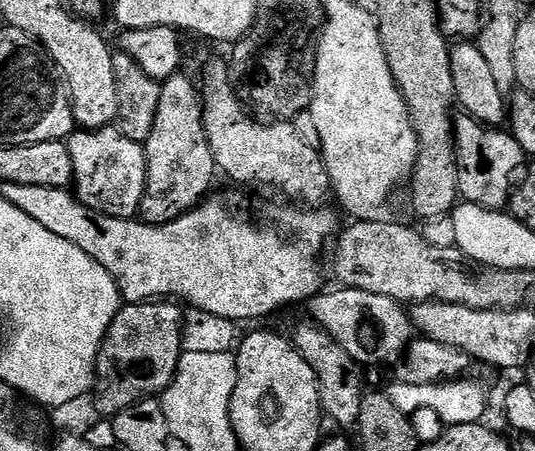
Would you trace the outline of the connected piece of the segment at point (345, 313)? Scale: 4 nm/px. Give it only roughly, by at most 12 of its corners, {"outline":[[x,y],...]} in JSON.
{"outline":[[343,286],[307,301],[311,323],[361,366],[395,361],[405,305]]}

